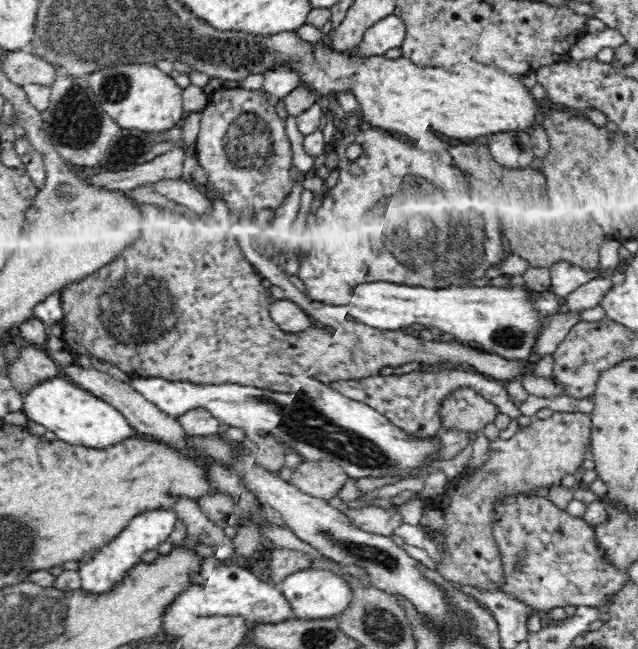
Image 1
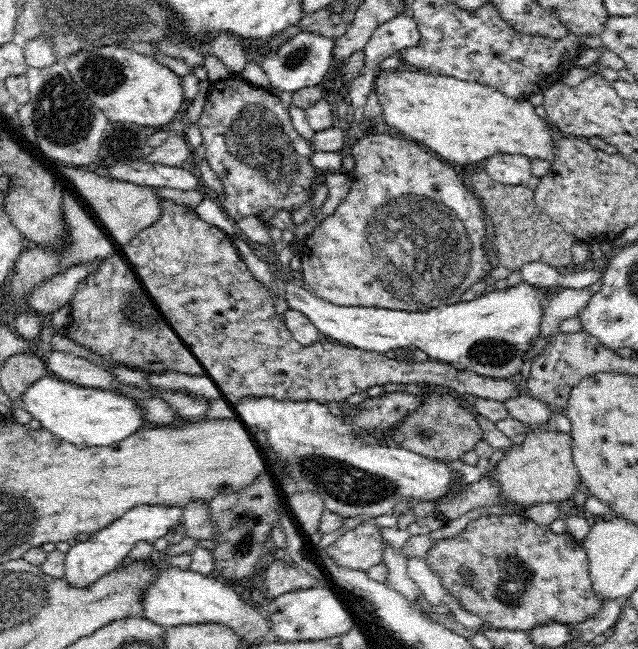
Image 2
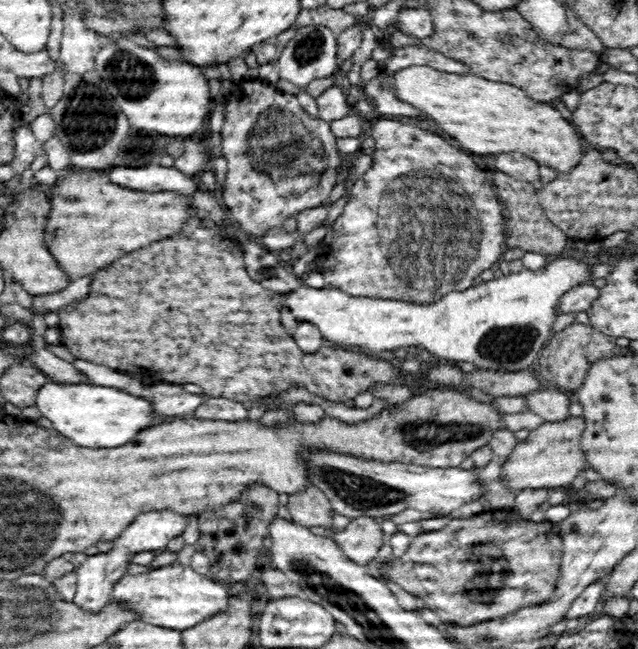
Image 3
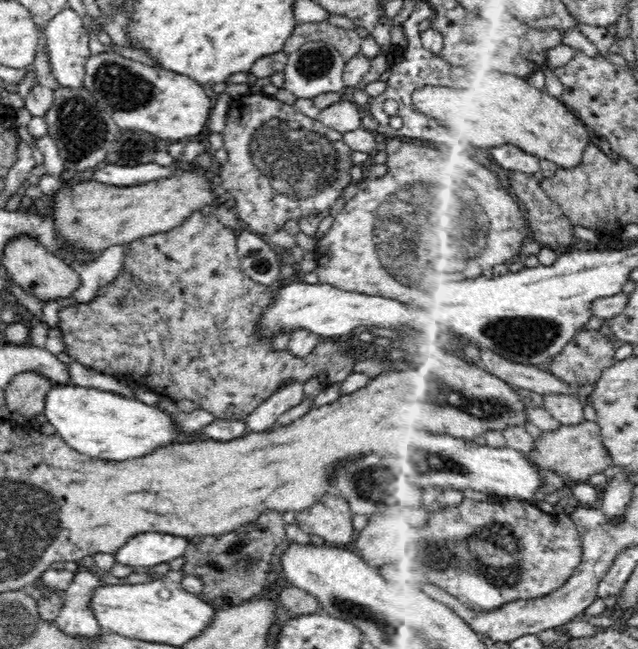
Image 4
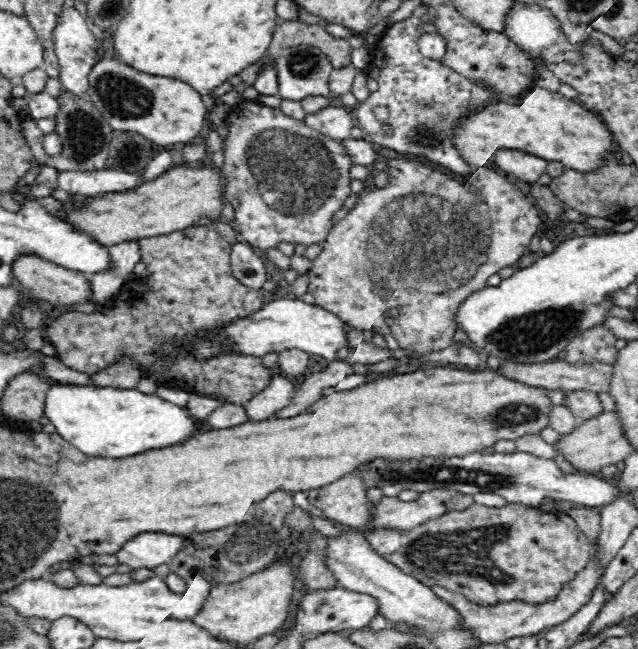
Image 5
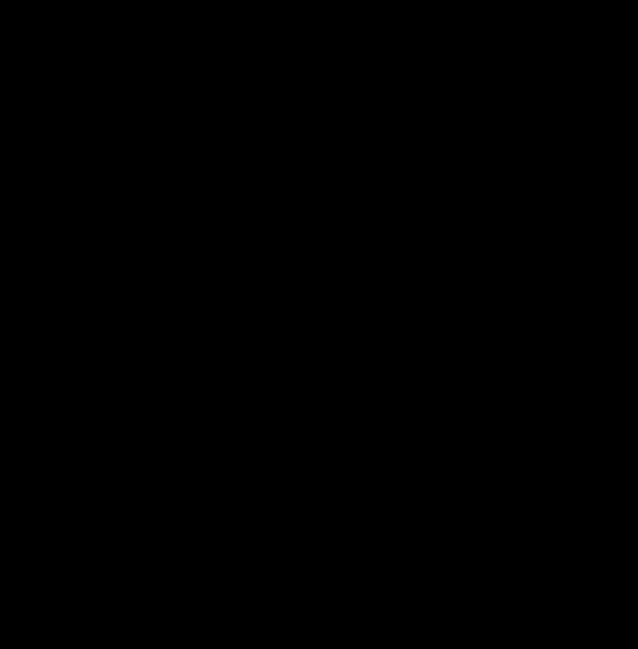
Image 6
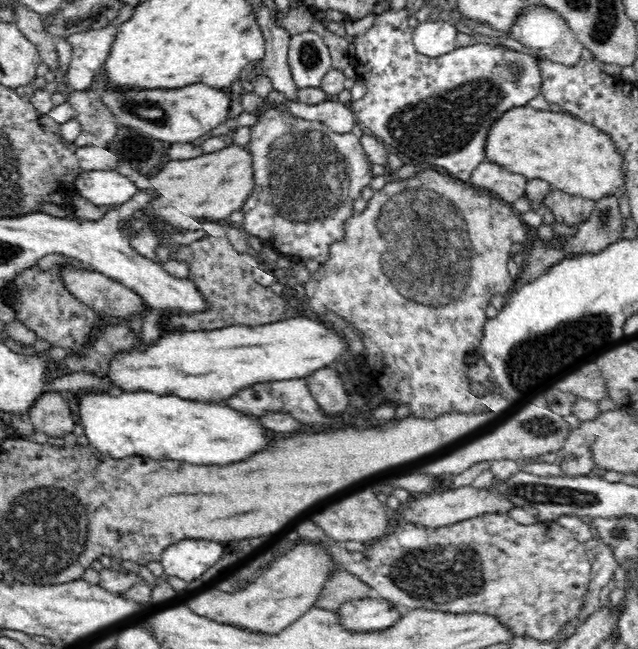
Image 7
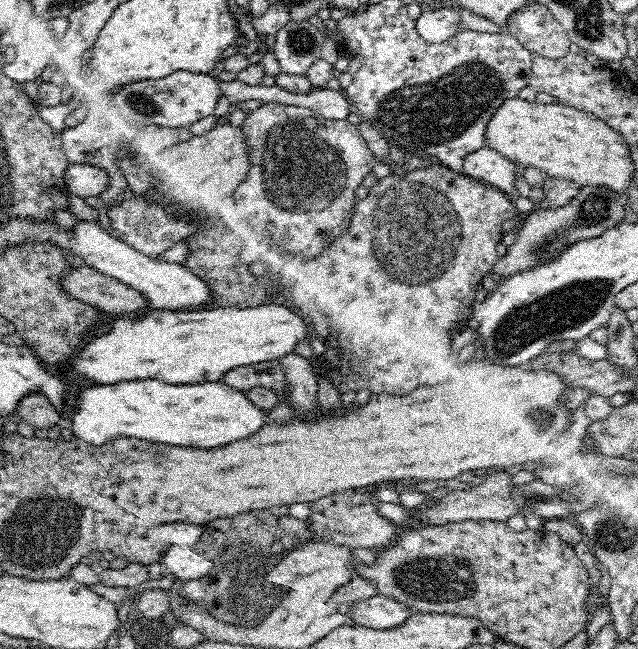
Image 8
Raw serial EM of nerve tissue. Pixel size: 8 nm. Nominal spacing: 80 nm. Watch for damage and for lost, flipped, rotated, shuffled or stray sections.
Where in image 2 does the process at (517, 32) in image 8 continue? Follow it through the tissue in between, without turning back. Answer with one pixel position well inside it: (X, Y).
(514, 6)

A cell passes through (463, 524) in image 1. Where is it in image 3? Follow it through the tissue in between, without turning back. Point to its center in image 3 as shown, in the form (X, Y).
(551, 456)

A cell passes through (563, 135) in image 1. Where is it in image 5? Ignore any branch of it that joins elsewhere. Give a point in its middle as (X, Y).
(615, 188)

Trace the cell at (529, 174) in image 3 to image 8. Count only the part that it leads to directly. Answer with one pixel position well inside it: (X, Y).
(487, 164)

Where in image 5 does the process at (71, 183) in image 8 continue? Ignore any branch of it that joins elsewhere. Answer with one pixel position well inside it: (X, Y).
(94, 184)

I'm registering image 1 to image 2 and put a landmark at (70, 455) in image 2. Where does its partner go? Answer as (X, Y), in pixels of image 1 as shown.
(85, 466)

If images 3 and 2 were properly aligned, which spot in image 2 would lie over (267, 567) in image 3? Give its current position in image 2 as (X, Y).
(280, 565)

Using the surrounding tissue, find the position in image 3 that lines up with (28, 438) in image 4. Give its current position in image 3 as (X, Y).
(28, 433)

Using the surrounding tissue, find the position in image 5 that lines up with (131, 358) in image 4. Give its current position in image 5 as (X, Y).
(126, 355)

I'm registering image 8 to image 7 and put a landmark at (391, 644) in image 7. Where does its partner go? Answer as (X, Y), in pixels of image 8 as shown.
(389, 640)

